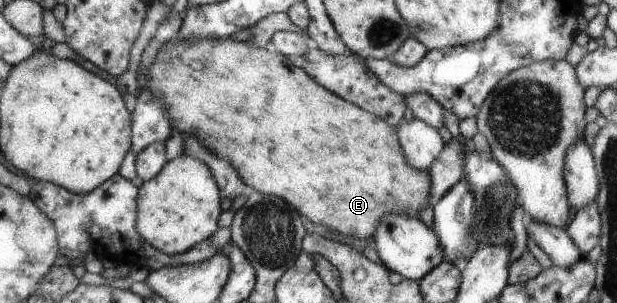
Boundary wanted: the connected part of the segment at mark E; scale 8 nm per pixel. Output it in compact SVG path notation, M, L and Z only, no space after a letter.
M179 32L175 38L169 38L161 48L157 50L157 56L153 64L149 66L149 82L142 88L155 92L155 96L161 96L165 100L165 106L169 110L169 118L173 122L174 130L187 136L195 136L203 146L213 150L215 154L227 158L241 174L245 184L251 186L266 195L276 196L285 200L301 217L309 219L311 222L320 223L331 229L337 230L340 234L354 238L373 239L377 234L378 224L381 223L384 215L391 212L406 213L411 217L419 217L419 211L427 203L431 202L431 176L428 171L415 169L406 160L402 152L401 144L398 140L397 129L393 129L385 120L366 112L356 106L346 102L343 98L336 96L333 92L326 90L323 86L315 83L310 78L298 62L283 56L281 53L272 50L269 46L257 46L247 44L247 41L237 42L233 38L207 38L207 40L181 40Z

